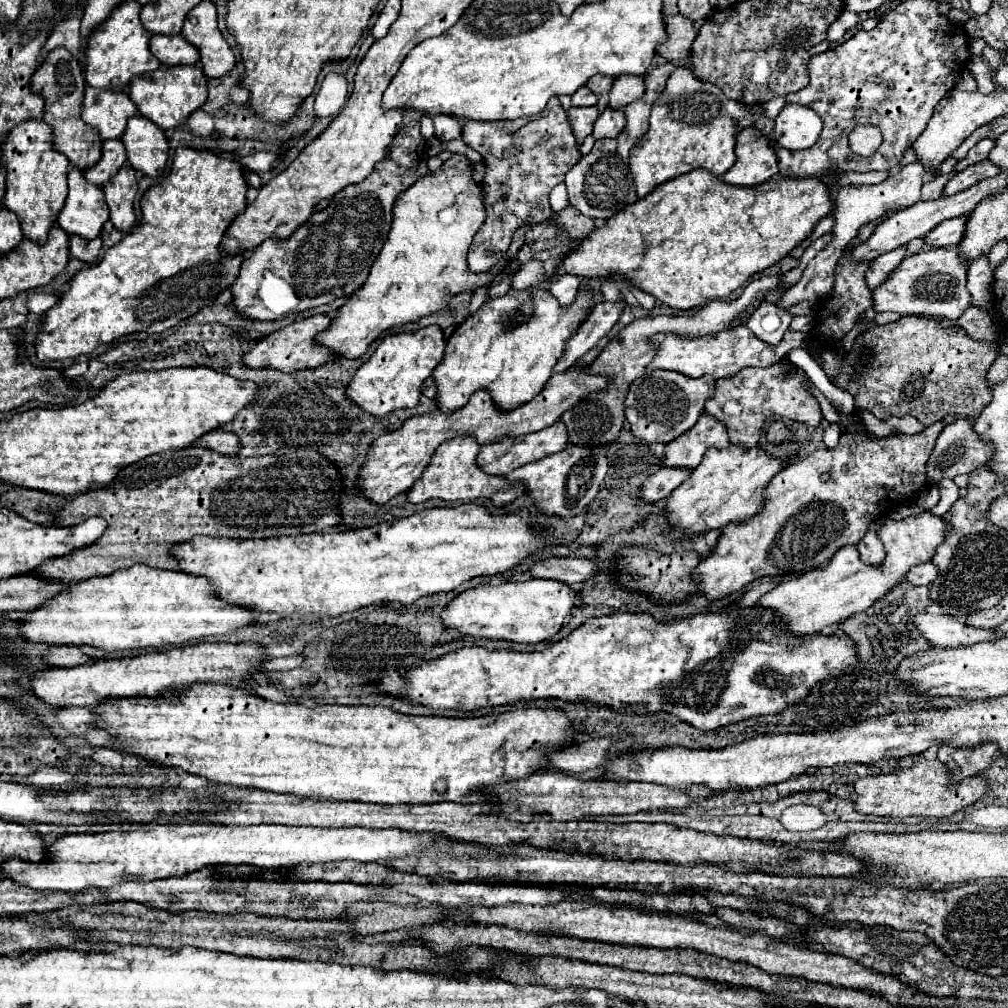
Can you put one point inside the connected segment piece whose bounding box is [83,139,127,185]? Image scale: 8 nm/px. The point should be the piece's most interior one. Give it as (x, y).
(113, 157)

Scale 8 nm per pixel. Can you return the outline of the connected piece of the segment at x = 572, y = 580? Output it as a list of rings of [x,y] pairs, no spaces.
[[[551,557],[537,561],[529,575],[535,579],[553,579],[567,585],[575,585],[587,581],[597,571],[597,565],[591,559],[575,559],[575,557]]]

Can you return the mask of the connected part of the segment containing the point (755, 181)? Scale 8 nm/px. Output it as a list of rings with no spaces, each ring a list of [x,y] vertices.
[[[753,127],[739,131],[735,143],[735,165],[721,177],[729,185],[753,187],[777,175],[777,151]]]

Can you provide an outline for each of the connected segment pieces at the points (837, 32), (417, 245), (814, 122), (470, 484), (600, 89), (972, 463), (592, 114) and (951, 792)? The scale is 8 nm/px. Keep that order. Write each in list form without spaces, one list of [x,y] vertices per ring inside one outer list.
[[[843,11],[843,13],[829,25],[829,29],[827,29],[827,41],[831,41],[831,43],[839,41],[839,39],[845,35],[845,31],[847,31],[849,27],[855,27],[857,23],[859,23],[859,15],[857,15],[857,13]]]
[[[453,155],[439,171],[429,173],[425,179],[409,187],[409,191],[403,191],[399,195],[393,207],[391,231],[381,247],[381,253],[377,255],[377,261],[369,271],[367,281],[345,301],[345,305],[333,317],[331,325],[315,337],[315,343],[331,349],[333,355],[339,359],[359,359],[367,353],[367,347],[381,337],[383,331],[395,325],[413,323],[425,315],[433,315],[439,309],[447,307],[457,293],[479,289],[496,277],[497,273],[494,272],[484,273],[484,277],[471,273],[467,267],[467,249],[473,235],[485,221],[481,185],[473,181],[471,173],[473,169],[469,167],[469,161],[463,155]]]
[[[785,105],[775,119],[773,137],[777,135],[775,141],[791,151],[809,149],[815,145],[819,133],[821,119],[817,119],[817,113],[801,105]]]
[[[457,437],[457,439],[449,439],[445,443],[441,443],[441,447],[435,451],[435,455],[431,457],[429,465],[425,467],[423,475],[417,479],[417,483],[413,483],[413,487],[407,491],[407,503],[425,503],[429,499],[443,499],[443,501],[473,501],[473,499],[489,499],[495,507],[505,507],[509,503],[513,503],[519,495],[521,495],[521,487],[519,485],[509,485],[503,477],[493,477],[493,475],[485,475],[477,465],[475,465],[475,457],[477,457],[479,445],[473,439],[465,439],[465,437]]]
[[[593,75],[593,79],[587,81],[587,87],[599,97],[599,103],[597,103],[599,111],[603,111],[607,107],[611,85],[613,85],[613,77],[607,77],[607,75]]]
[[[957,419],[939,433],[935,449],[927,461],[927,479],[935,485],[939,479],[953,479],[961,473],[971,473],[989,459],[993,449],[989,443],[973,435],[969,419]]]
[[[571,107],[567,113],[569,113],[569,123],[573,127],[573,135],[575,135],[577,143],[581,145],[583,139],[587,135],[591,135],[593,123],[599,117],[599,111],[597,111],[597,107]]]
[[[923,755],[913,759],[911,767],[901,767],[899,771],[887,773],[887,775],[873,775],[873,777],[863,777],[857,779],[853,785],[855,791],[855,809],[859,813],[867,815],[885,815],[885,817],[949,817],[955,811],[961,811],[969,805],[973,805],[977,799],[981,799],[987,791],[987,781],[981,777],[971,777],[965,779],[957,785],[949,783],[947,767],[933,759],[927,761]]]

